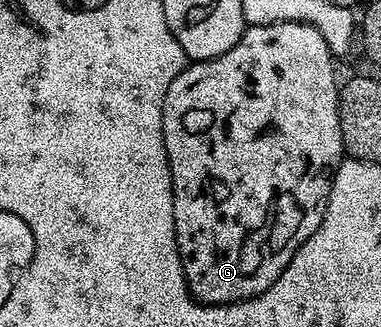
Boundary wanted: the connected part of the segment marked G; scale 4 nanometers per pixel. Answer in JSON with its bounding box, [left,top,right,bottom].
[163,20,345,304]

